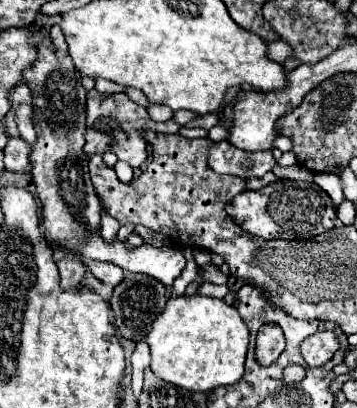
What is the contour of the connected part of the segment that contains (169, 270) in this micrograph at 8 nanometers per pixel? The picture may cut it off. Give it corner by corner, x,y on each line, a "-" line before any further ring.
87,231
87,237
85,241
81,241
81,247
77,247
77,253
81,257
87,257
87,259
95,259
95,261
107,261
107,263
113,263
113,265
119,265
121,269
125,271
131,271
131,273
143,273
143,275
149,275
153,279
157,279
159,283
165,283
165,287
171,287
173,281
181,275
181,271
185,269
185,257
179,249
175,247
153,247
153,245
147,245
143,243
141,247
129,247
127,245
127,239
119,239
115,237
113,241
105,241
101,237
101,231

